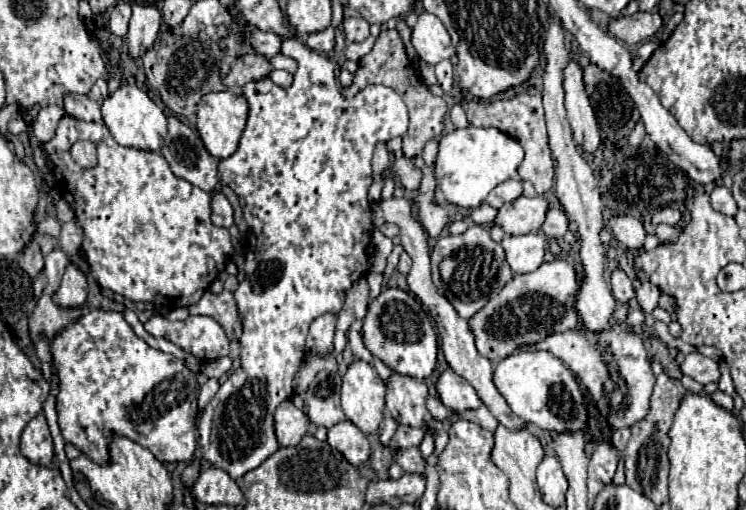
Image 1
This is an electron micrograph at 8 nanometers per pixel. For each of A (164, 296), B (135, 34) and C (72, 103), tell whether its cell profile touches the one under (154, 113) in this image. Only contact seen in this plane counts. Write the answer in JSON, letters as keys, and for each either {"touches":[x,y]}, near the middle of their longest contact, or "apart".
{"A":{"touches":[125,145]},"B":"apart","C":{"touches":[101,112]}}

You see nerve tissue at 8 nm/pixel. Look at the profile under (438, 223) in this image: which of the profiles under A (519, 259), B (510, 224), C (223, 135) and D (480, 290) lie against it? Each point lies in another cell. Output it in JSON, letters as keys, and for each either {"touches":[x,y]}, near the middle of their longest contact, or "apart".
{"A":"apart","B":"apart","C":"apart","D":{"touches":[439,236]}}

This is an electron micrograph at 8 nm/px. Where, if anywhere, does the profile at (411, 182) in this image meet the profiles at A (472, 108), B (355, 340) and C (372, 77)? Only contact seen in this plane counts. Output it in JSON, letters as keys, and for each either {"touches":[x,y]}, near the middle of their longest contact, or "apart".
{"A":"apart","B":"apart","C":{"touches":[406,156]}}

